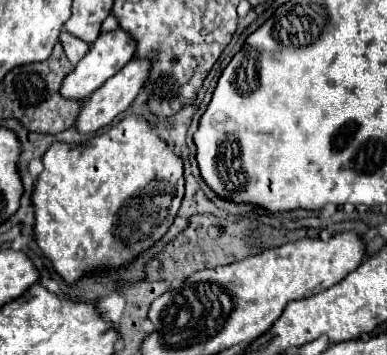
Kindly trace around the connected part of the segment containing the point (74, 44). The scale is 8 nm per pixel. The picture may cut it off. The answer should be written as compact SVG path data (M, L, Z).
M62 32L60 42L62 42L64 52L66 52L66 56L68 56L68 60L70 60L72 64L78 64L78 62L86 56L86 50L90 48L86 42L82 42L82 40L74 38L74 36L72 36L72 34L68 34L68 32Z

